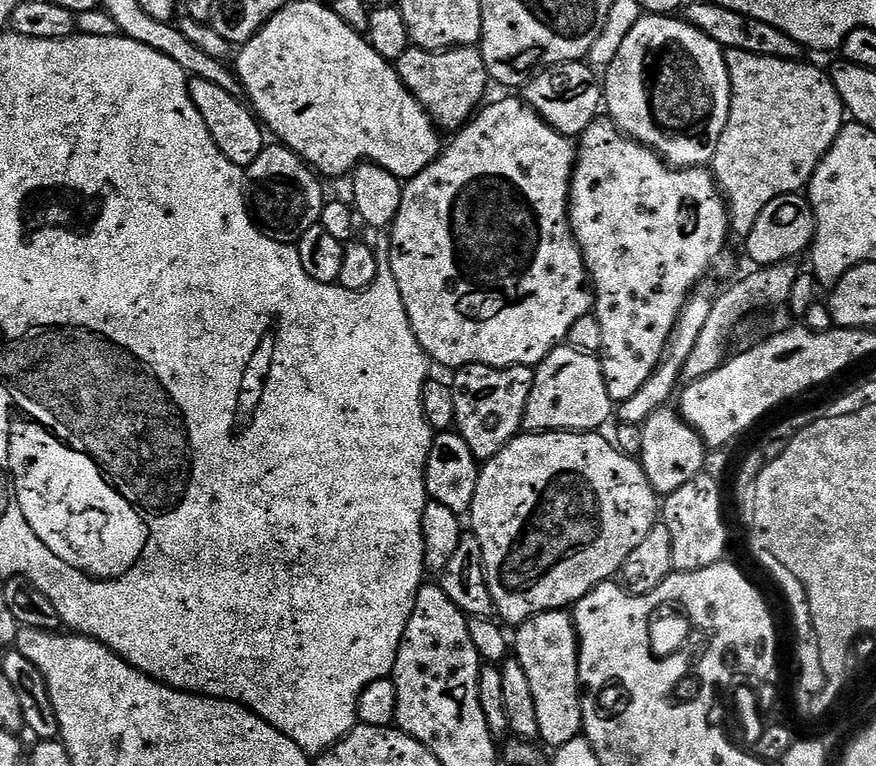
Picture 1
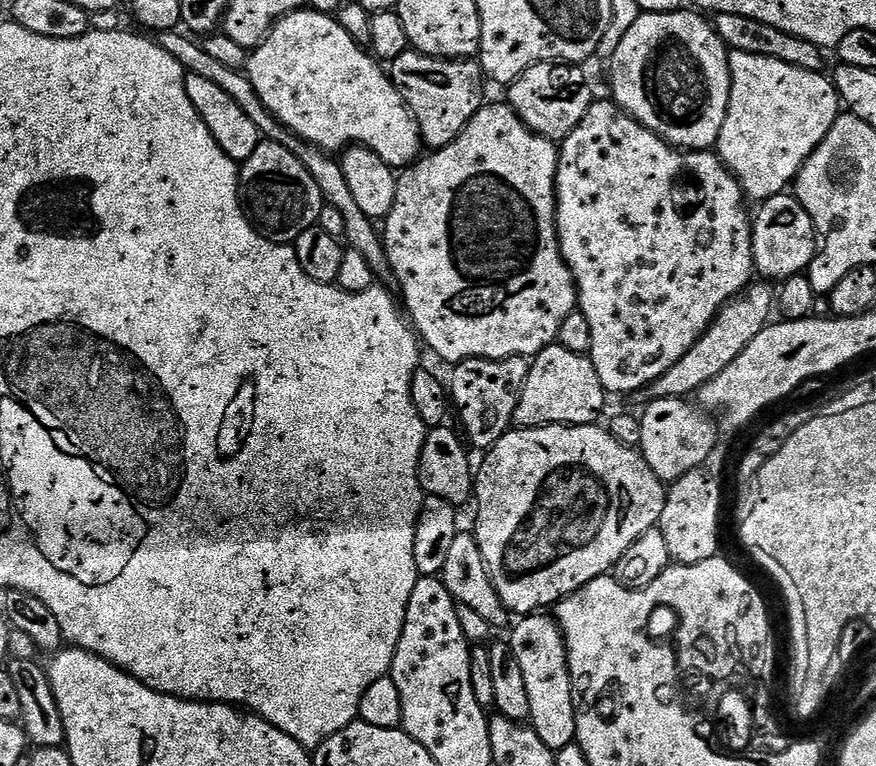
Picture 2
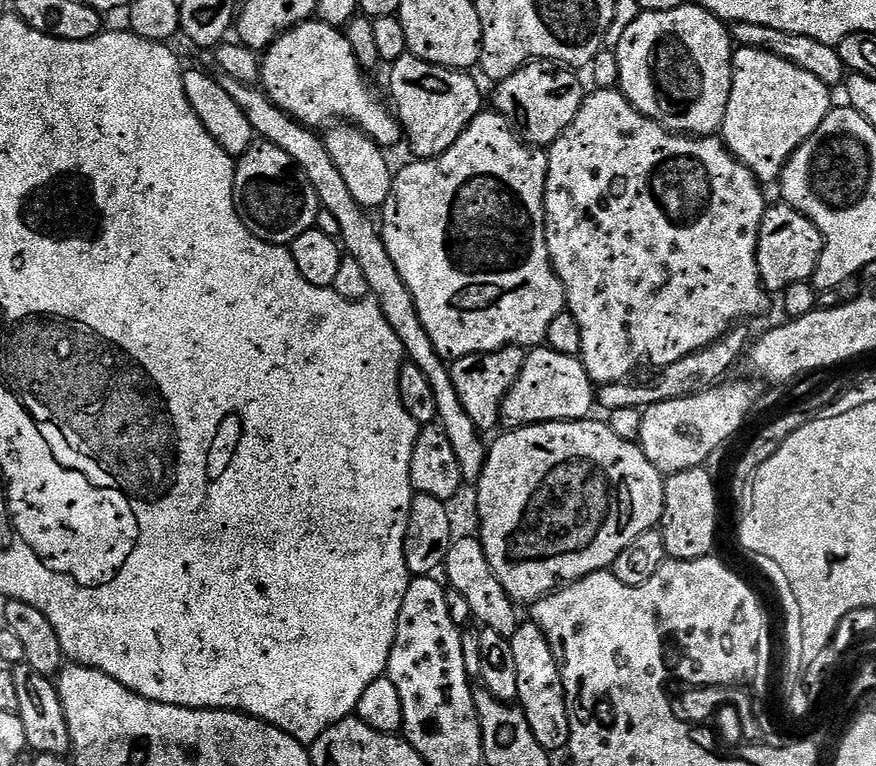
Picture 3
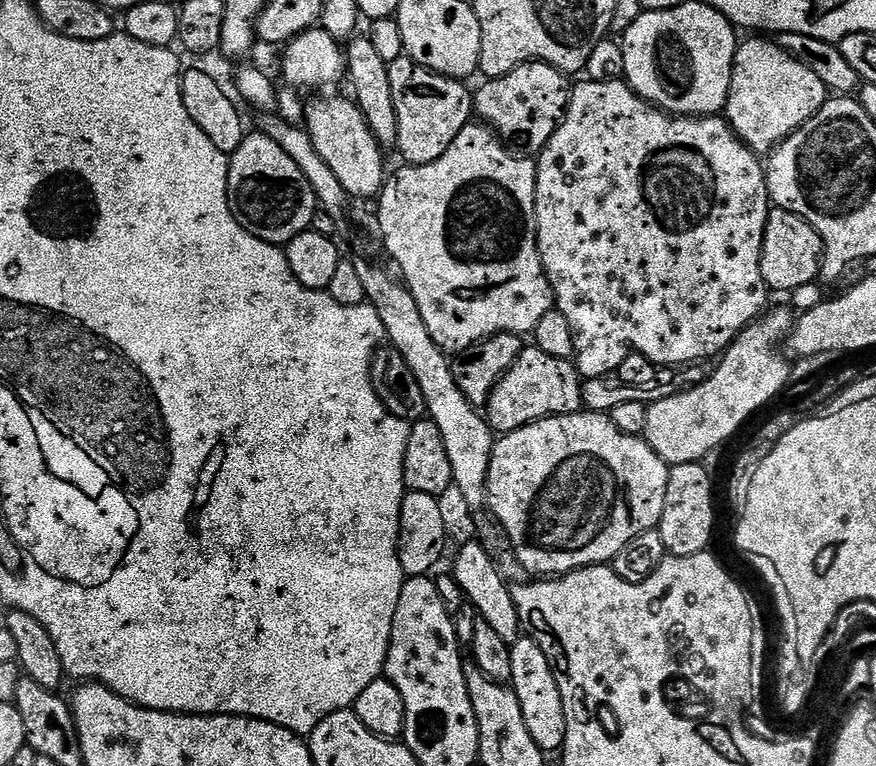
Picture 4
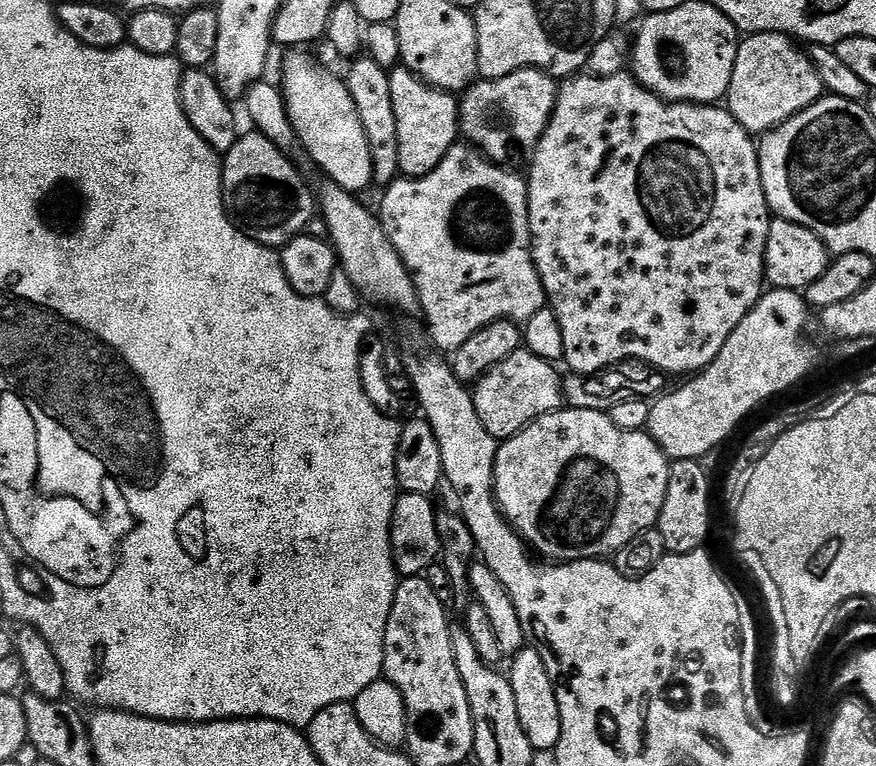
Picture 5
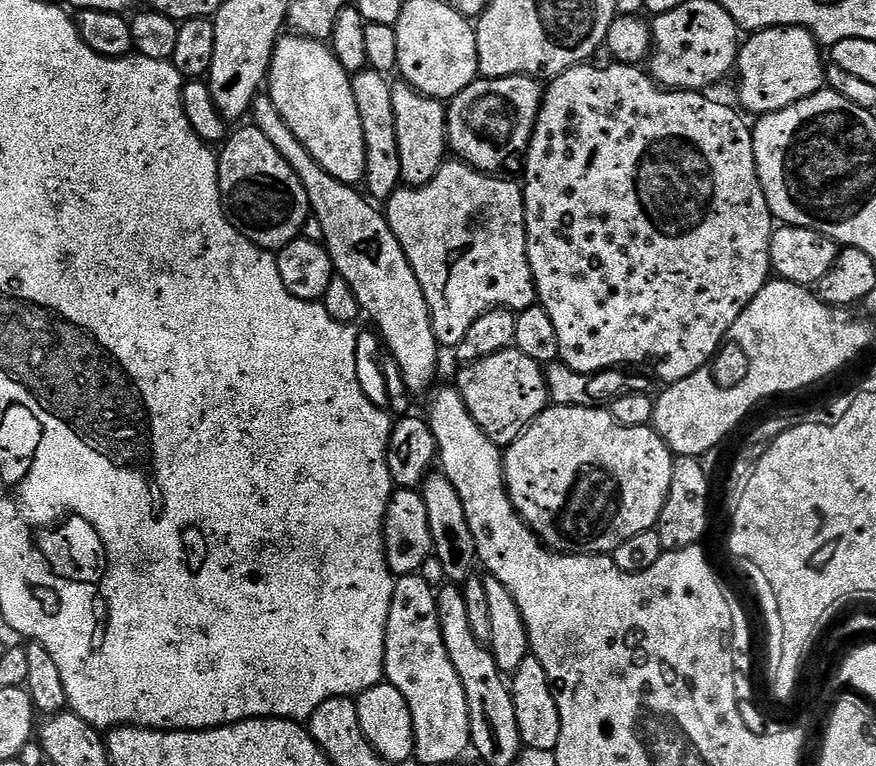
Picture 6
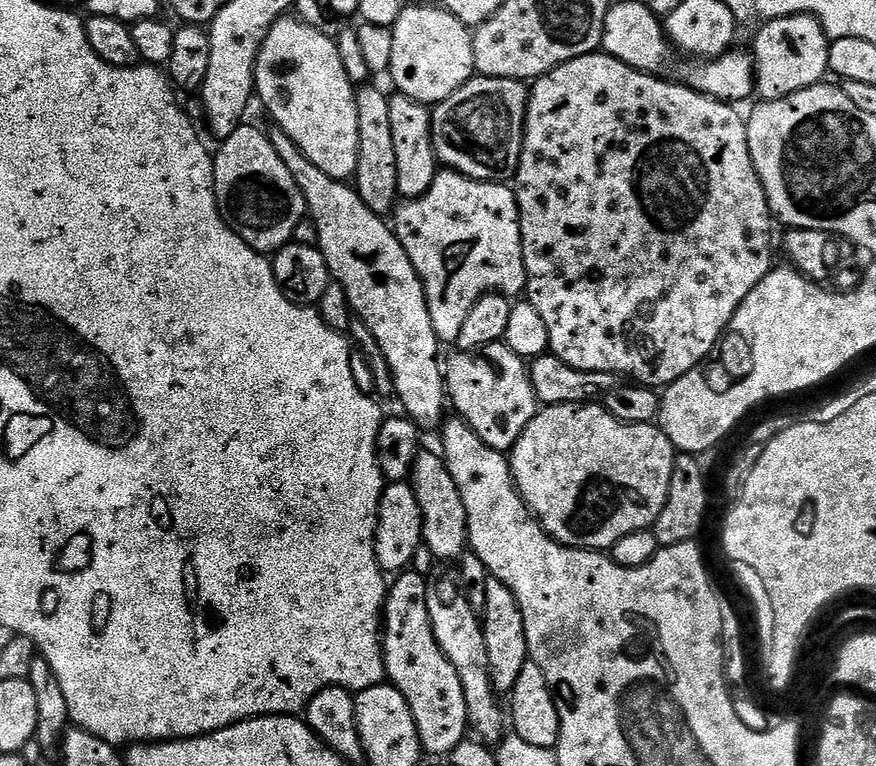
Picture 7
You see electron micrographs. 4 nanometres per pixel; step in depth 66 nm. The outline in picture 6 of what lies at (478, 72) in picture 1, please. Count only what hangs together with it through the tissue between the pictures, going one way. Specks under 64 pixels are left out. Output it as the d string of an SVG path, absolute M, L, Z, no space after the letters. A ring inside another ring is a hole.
M403 82L392 84L394 126L398 126L398 162L402 162L401 181L409 188L430 183L434 174L446 163L448 131L445 105L432 96L424 96ZM445 152L445 156L444 156Z

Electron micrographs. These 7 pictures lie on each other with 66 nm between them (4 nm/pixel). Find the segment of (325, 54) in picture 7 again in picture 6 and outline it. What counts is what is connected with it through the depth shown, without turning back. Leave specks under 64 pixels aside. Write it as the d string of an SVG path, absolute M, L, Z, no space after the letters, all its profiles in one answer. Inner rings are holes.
M295 34L281 35L268 67L266 95L272 99L274 106L278 106L278 114L282 114L294 138L298 138L298 142L302 142L302 146L310 150L322 170L326 170L343 184L356 186L363 181L366 170L366 138L362 138L362 118L358 118L358 102L354 98L352 76L342 70L338 58L327 43Z

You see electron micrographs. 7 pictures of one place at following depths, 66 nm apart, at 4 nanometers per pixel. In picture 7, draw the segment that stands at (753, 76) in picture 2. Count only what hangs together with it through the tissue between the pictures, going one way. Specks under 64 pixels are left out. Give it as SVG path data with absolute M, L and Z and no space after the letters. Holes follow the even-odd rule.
M783 16L759 25L760 33L750 47L754 65L754 92L761 101L777 100L821 83L829 75L828 35L812 16Z

